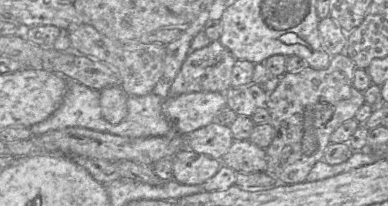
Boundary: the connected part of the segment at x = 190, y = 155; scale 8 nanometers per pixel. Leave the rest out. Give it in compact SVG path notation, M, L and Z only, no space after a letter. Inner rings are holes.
M181 150L171 160L173 179L184 185L203 184L222 166L220 160L192 150Z

